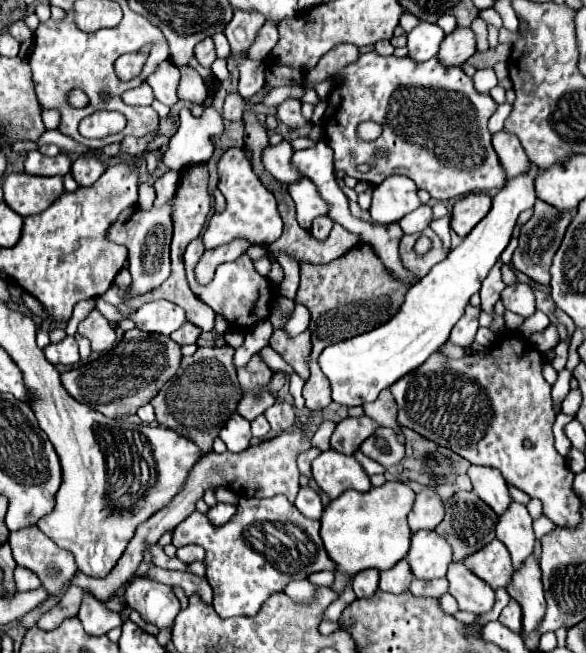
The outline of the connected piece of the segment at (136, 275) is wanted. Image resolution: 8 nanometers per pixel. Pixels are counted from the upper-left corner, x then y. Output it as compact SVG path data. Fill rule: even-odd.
M165 203L163 207L153 207L149 211L143 211L141 207L129 207L123 211L117 219L117 223L109 229L109 239L115 243L121 243L129 249L129 273L131 273L131 285L129 293L123 293L117 285L113 285L101 299L121 305L125 303L125 297L131 295L143 295L149 293L151 289L157 289L171 273L171 263L169 263L169 243L171 243L171 203Z

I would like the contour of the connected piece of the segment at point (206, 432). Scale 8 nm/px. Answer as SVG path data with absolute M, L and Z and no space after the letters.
M229 345L223 347L199 347L195 355L183 357L179 371L163 389L153 397L151 405L155 407L157 423L173 429L175 433L191 439L199 445L201 453L213 451L213 441L227 423L243 399L243 389L237 381L235 365L233 365L235 349Z

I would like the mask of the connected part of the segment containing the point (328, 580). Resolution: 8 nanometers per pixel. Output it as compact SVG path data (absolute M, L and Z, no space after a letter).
M321 571L321 573L315 573L311 577L307 577L313 585L319 585L319 587L331 587L333 583L333 571Z

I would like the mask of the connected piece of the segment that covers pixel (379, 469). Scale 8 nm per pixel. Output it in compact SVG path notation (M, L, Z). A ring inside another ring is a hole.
M355 451L355 455L353 455L359 463L361 463L361 467L365 469L365 473L367 475L375 475L375 473L385 473L385 467L383 465L379 465L377 461L373 461L373 459L369 459L369 457L365 457L361 451Z

